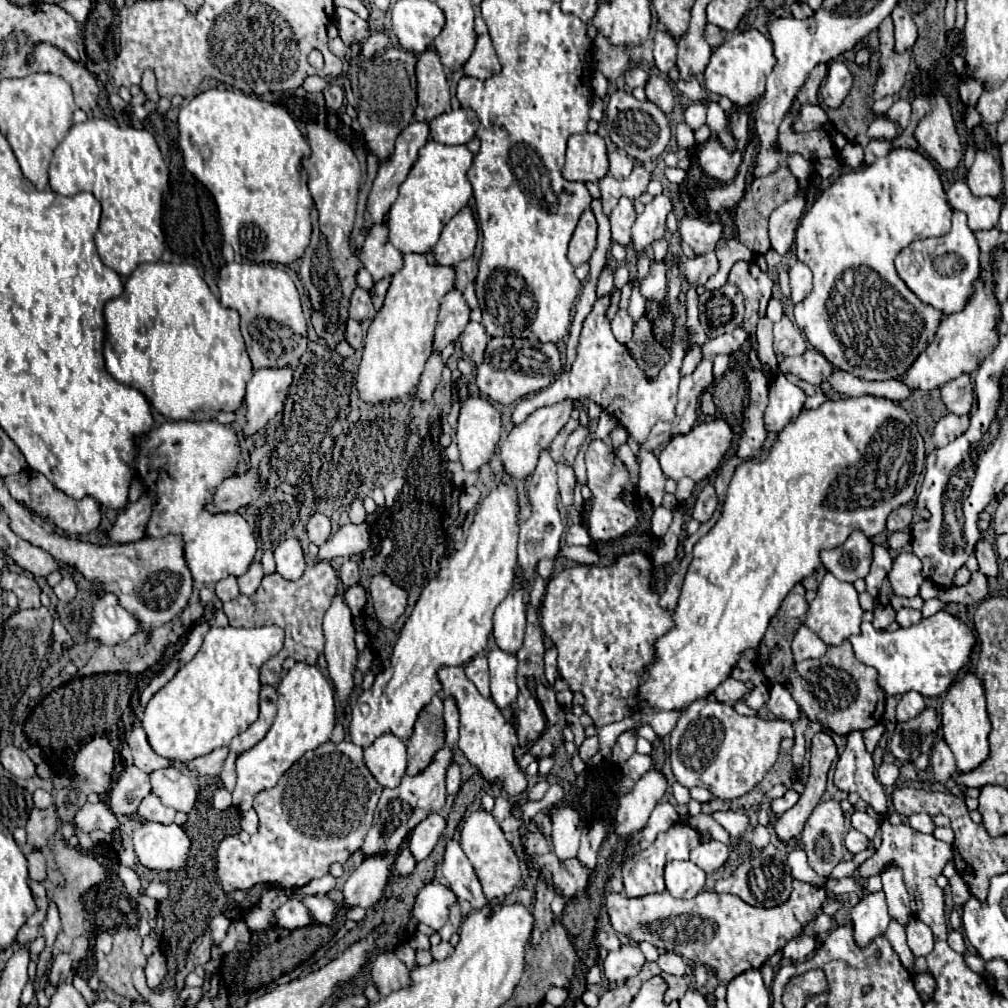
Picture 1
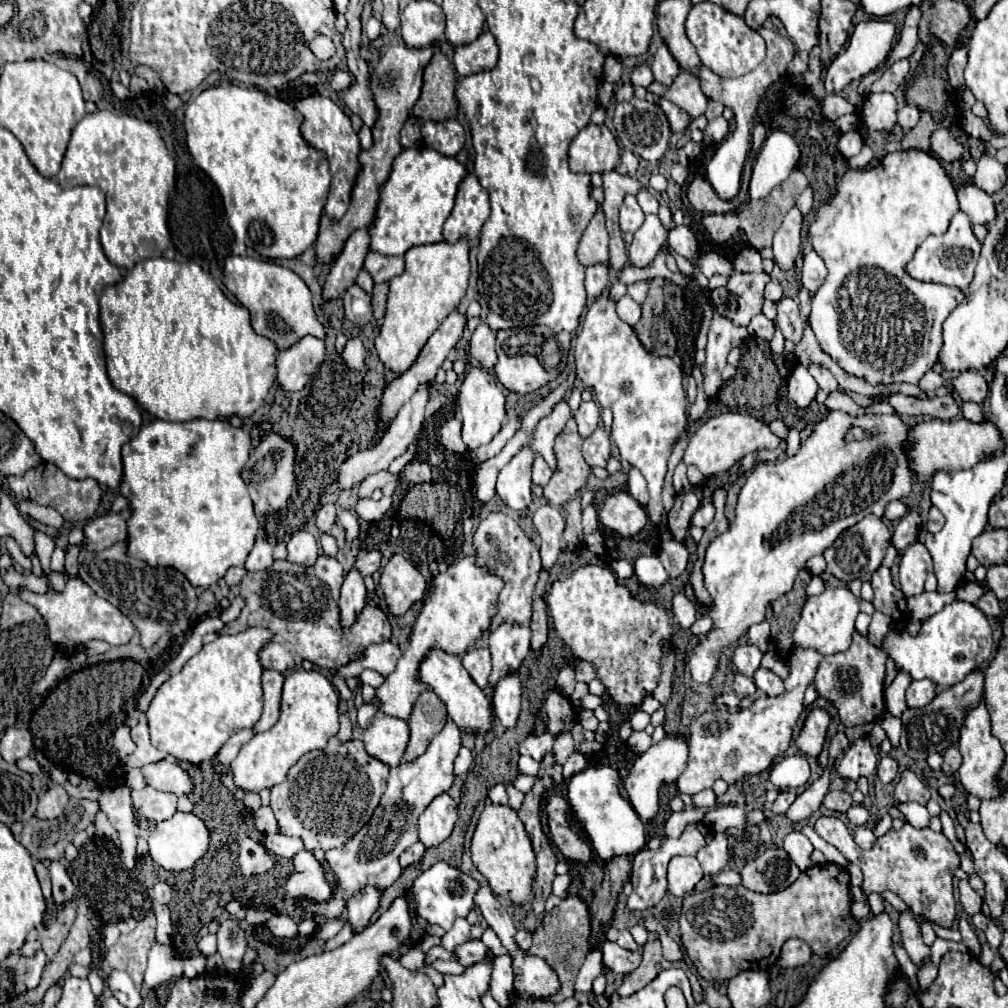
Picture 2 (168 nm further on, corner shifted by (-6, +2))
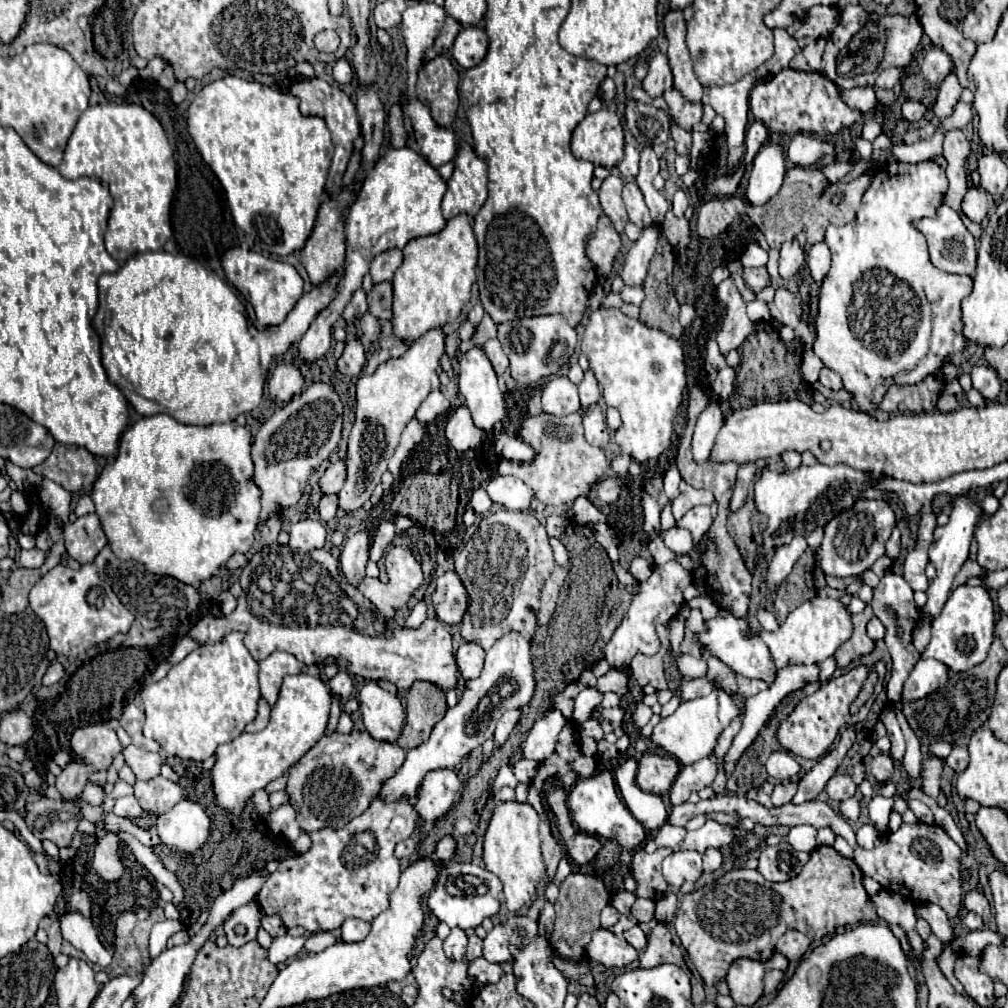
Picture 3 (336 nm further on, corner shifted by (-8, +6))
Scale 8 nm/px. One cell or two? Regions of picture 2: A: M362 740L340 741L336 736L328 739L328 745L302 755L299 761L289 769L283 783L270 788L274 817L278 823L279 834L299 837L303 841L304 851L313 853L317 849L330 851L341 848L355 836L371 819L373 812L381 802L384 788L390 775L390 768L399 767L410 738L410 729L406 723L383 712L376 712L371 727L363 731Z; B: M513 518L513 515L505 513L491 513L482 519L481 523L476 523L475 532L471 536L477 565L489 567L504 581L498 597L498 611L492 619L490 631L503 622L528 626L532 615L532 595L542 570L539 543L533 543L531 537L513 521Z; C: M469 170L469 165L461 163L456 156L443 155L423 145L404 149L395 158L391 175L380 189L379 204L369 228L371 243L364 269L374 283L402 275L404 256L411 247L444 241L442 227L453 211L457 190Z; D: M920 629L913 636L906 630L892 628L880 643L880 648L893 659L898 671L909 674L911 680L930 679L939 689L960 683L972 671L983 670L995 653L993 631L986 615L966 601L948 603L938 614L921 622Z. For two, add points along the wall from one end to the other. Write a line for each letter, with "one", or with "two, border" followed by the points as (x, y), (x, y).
A: two, border (362, 739), (365, 750), (389, 768)
B: one
C: two, border (370, 250), (376, 250), (382, 254), (403, 256)
D: one

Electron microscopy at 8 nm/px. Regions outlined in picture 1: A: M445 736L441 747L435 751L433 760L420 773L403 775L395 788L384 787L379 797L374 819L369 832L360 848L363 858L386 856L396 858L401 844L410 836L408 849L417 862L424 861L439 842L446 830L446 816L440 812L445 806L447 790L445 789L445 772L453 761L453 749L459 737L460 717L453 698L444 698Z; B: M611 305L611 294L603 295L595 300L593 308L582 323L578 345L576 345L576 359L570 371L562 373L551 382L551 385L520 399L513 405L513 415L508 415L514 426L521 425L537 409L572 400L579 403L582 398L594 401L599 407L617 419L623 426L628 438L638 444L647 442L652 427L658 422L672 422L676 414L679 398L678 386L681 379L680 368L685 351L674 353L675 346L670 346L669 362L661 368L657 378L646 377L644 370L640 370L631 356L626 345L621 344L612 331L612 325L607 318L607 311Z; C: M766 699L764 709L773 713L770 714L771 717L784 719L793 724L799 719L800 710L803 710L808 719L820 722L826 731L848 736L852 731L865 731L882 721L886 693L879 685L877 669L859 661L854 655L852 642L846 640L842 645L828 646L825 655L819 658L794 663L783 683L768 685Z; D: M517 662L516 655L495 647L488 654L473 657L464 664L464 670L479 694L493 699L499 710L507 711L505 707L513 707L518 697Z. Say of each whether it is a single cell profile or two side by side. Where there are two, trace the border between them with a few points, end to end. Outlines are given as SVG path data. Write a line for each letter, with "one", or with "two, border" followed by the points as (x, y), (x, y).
A: two, border (439, 811), (436, 810), (428, 814), (409, 833), (410, 835)
B: one
C: two, border (784, 681), (790, 696), (800, 709)
D: two, border (486, 654), (489, 676), (490, 697)

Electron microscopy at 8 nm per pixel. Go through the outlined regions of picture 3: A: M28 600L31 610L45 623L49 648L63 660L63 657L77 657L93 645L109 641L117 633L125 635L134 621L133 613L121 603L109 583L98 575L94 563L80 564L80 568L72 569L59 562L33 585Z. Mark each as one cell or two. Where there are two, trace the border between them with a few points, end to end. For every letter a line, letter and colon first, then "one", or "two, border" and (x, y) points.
A: one

